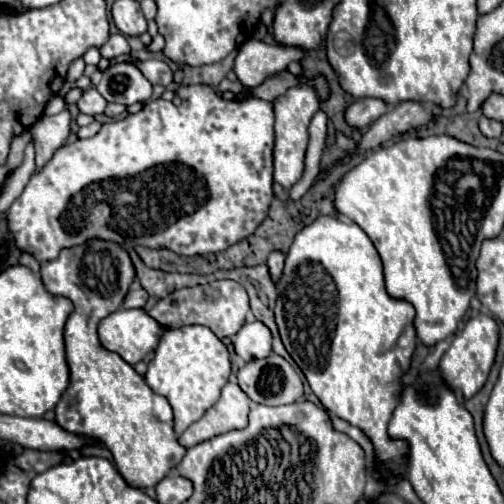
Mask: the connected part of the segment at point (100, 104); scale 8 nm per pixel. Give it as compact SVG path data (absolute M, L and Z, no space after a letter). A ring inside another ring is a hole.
M89 88L89 90L85 90L83 92L83 96L79 98L79 102L77 102L77 108L79 108L79 112L83 112L83 114L101 114L103 110L105 110L105 106L107 106L107 100L95 90L95 88Z

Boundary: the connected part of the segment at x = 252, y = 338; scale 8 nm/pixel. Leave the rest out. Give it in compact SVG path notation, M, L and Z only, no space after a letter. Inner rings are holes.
M247 322L235 336L233 346L243 362L261 360L271 354L271 332L261 322Z

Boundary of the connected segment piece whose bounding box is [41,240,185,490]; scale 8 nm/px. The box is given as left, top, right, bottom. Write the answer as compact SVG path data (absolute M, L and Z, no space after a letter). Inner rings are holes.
M89 240L87 246L69 248L57 260L41 268L41 280L51 294L65 296L75 304L65 324L65 352L69 364L69 386L55 406L55 422L77 436L105 446L115 460L123 480L131 488L155 488L185 456L185 448L173 432L169 402L153 392L143 376L121 356L101 348L97 338L99 320L121 308L135 270L129 254L113 242Z

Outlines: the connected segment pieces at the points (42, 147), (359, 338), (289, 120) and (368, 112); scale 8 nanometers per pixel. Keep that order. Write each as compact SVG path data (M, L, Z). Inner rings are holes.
M61 112L57 116L43 116L29 132L35 140L35 162L37 162L37 170L41 170L41 166L45 166L45 162L53 156L53 152L63 144L63 140L69 136L69 122L71 116L69 112Z
M319 216L295 236L285 258L285 270L277 284L277 292L275 322L289 356L301 368L325 410L347 420L351 426L361 428L371 440L375 452L373 468L387 474L383 482L387 486L397 484L405 478L409 446L405 440L391 438L387 424L393 408L397 408L401 400L401 380L411 368L411 356L417 346L413 306L401 306L399 300L389 298L383 282L381 258L369 236L355 222L333 216Z
M301 86L301 88L289 88L283 96L275 98L275 148L273 148L273 164L275 172L273 178L279 182L285 190L289 190L305 170L305 152L309 144L309 122L313 114L319 110L319 98L313 88Z
M365 98L365 100L355 100L347 106L345 110L345 122L353 128L367 128L371 126L383 112L387 110L385 102L377 98Z

